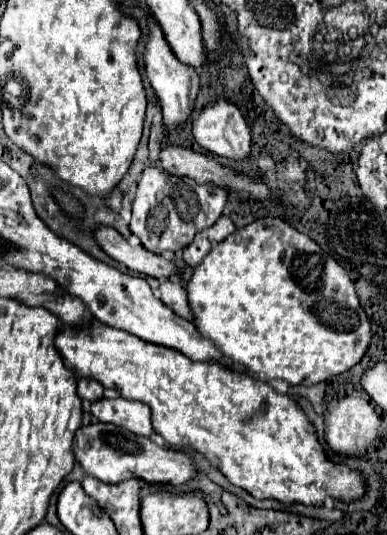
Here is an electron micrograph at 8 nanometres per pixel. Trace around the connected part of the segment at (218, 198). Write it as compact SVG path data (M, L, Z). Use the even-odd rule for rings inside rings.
M152 166L142 172L140 186L132 202L130 232L138 236L142 246L152 250L154 254L184 250L192 242L196 232L210 228L222 216L226 200L228 194L222 188L210 184L200 186L190 178L168 176L168 172Z

